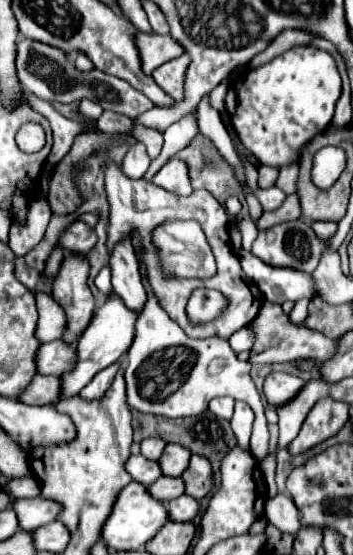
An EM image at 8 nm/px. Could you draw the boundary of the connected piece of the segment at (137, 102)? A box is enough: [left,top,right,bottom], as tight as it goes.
[17,38,155,120]

